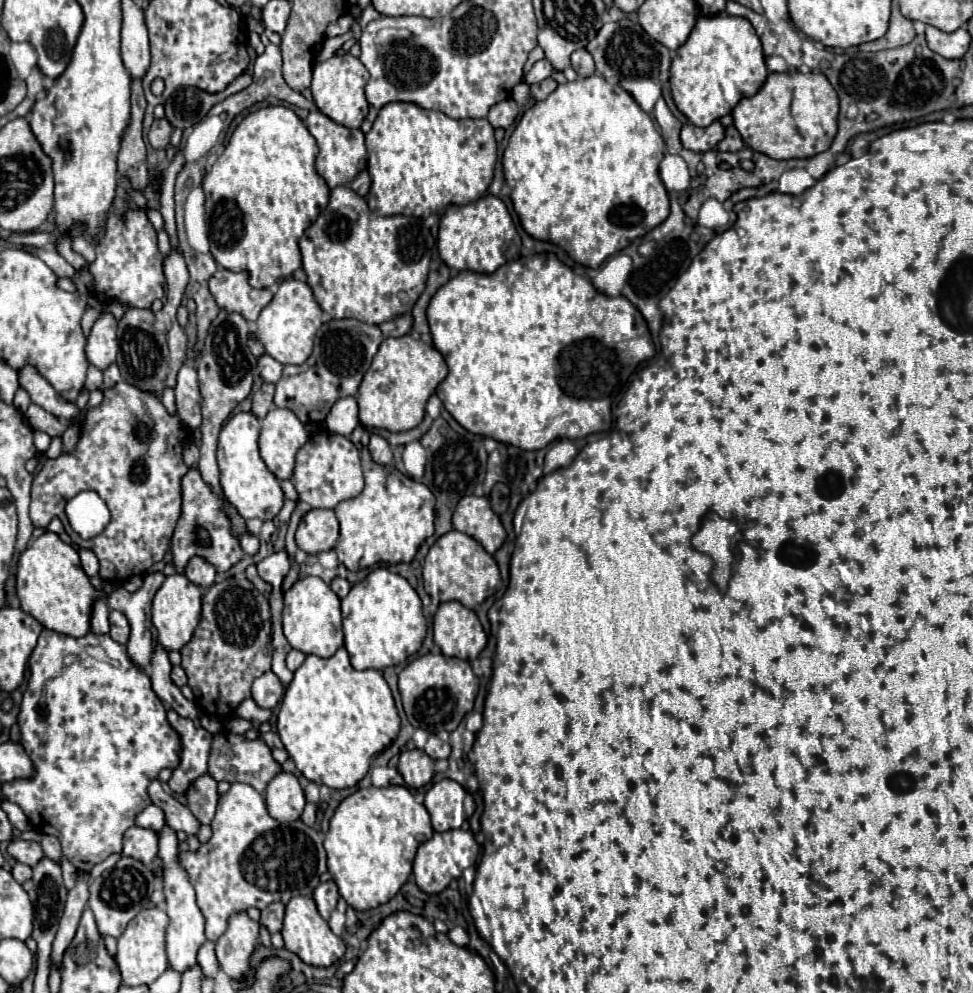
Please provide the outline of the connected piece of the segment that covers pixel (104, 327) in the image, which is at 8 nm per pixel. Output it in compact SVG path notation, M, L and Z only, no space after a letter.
M102 312L102 316L94 322L94 328L88 336L86 356L90 364L100 370L106 370L118 354L118 336L116 336L118 322L110 312Z

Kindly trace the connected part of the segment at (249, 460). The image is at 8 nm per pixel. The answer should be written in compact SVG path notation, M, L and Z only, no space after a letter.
M238 412L222 426L218 436L218 468L220 468L220 486L228 502L242 514L242 518L258 518L258 520L272 520L278 516L284 504L284 492L280 488L278 478L266 468L264 460L258 454L258 432L260 422L254 414Z

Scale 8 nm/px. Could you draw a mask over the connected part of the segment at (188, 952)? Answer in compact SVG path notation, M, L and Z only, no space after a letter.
M164 826L158 832L160 838L160 848L158 848L158 858L162 860L162 886L164 886L164 894L166 894L166 912L170 916L170 924L166 928L166 952L168 952L168 962L170 968L184 972L186 968L190 968L192 964L196 964L196 952L198 948L204 944L206 936L204 936L204 916L196 904L196 894L194 894L194 886L188 880L188 874L184 870L184 866L180 864L178 856L180 856L180 848L178 848L178 838L176 832L170 830L170 826Z

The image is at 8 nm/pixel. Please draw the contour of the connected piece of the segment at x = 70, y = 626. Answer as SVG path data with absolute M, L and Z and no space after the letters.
M46 532L42 536L38 536L18 558L18 566L16 566L16 594L20 598L20 608L24 612L28 612L34 620L38 620L44 628L60 632L60 634L68 634L68 636L86 636L90 630L90 608L92 602L100 596L92 584L90 578L84 574L84 570L80 568L80 558L74 546L68 546L60 540L58 534L54 532Z

